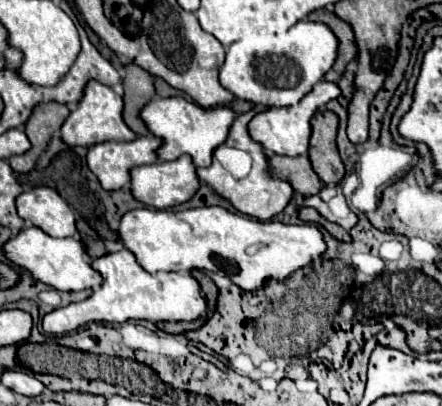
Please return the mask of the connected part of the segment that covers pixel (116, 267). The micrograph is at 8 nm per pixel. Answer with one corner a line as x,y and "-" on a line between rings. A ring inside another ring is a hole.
119,250
113,254
105,254
101,258
91,260
91,268
95,268
103,276
103,284
97,292
93,292
87,300
57,308
43,316
43,332
45,334
67,334
87,322
127,322
127,320
151,320
151,322
179,322
179,320
195,320
199,318
207,304
201,296
199,282
189,272
161,272
161,276
153,276
145,272
129,250

